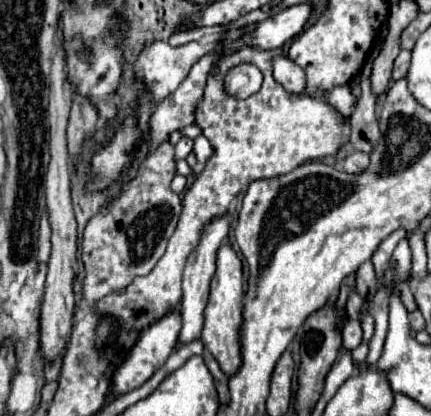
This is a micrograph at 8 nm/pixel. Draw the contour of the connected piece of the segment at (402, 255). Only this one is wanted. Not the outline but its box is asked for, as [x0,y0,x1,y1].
[392,239,412,281]

